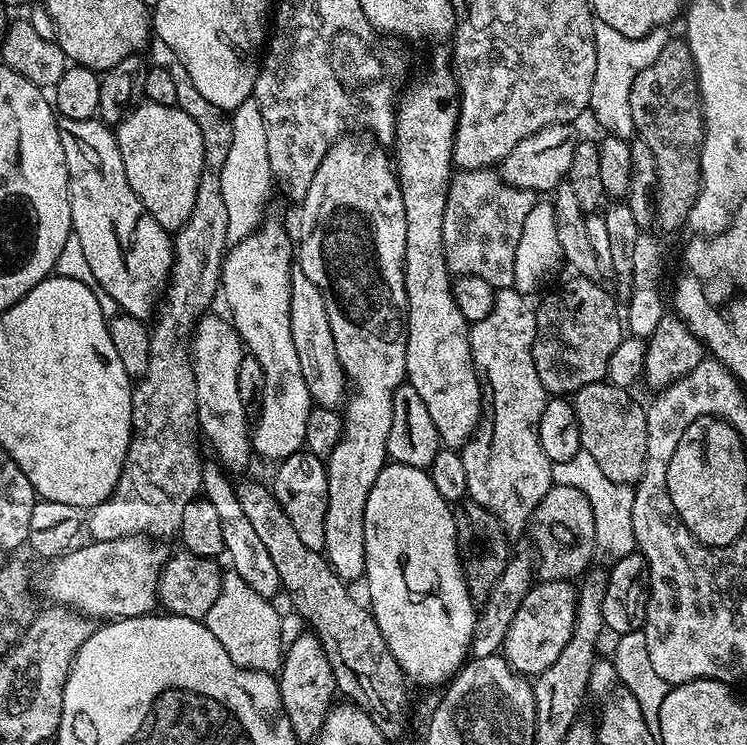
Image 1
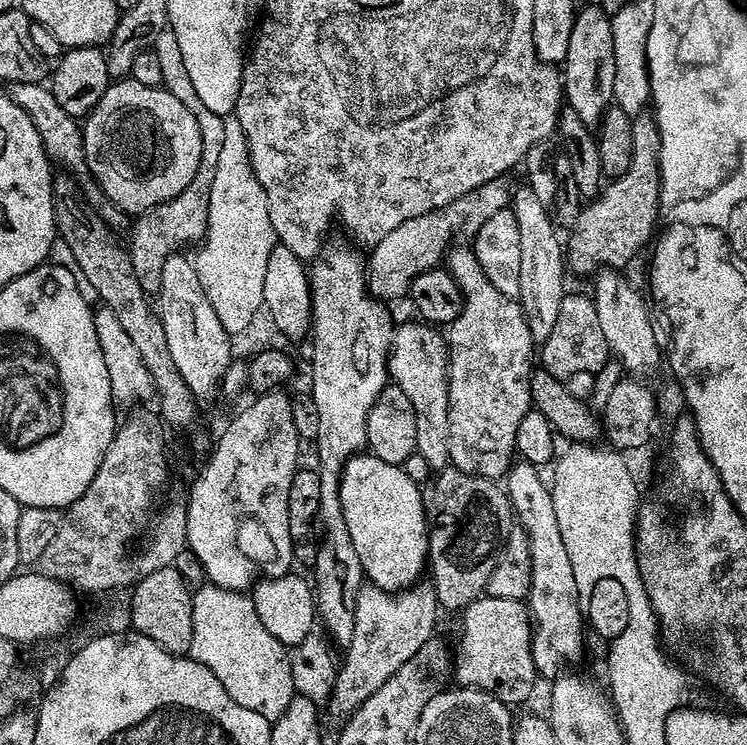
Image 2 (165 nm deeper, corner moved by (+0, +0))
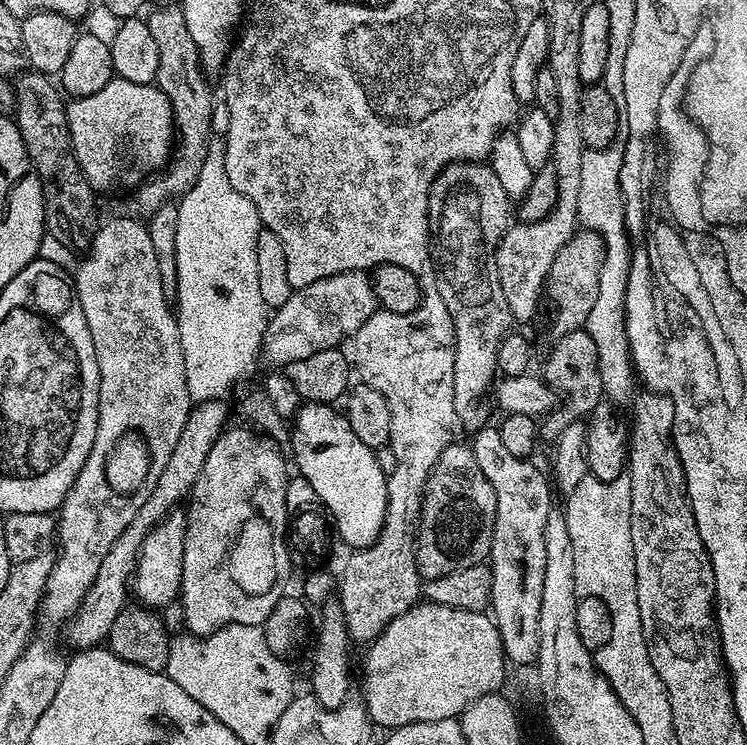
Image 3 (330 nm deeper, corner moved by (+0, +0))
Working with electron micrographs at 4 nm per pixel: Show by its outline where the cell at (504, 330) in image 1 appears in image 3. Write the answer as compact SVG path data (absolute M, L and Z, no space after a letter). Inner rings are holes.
M457 160L454 164L446 165L436 175L436 181L428 192L428 235L432 269L436 272L438 294L442 294L442 302L446 302L446 310L450 310L450 318L453 320L454 410L457 421L461 425L465 424L469 430L485 427L484 408L479 400L487 392L489 395L497 379L499 346L514 324L510 306L506 306L506 298L502 295L502 282L498 282L496 265L496 248L510 227L508 205L510 199L498 182L497 174L494 174L488 162L479 160Z

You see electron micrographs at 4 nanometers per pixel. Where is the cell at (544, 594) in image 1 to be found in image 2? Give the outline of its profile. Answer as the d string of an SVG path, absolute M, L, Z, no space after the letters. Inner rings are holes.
M485 594L463 608L460 618L460 645L456 648L456 654L454 650L455 683L465 688L480 688L509 706L522 703L538 681L532 657L534 625L527 603Z

